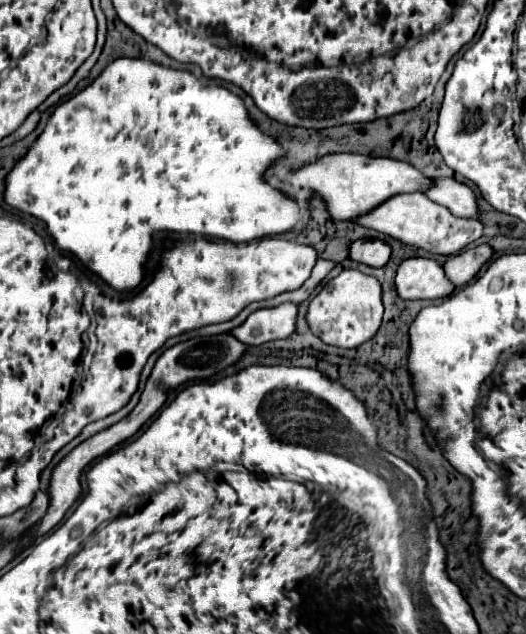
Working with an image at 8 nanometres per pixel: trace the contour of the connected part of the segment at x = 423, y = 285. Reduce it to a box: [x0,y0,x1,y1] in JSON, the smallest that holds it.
[397,259,455,299]

